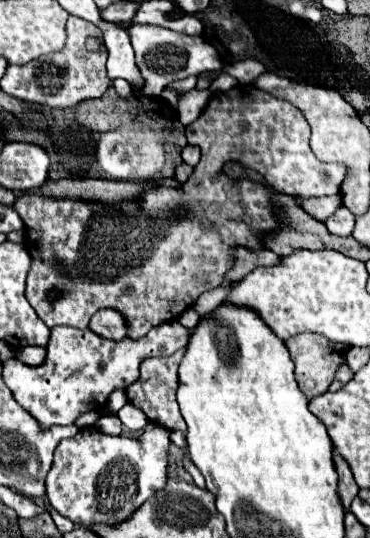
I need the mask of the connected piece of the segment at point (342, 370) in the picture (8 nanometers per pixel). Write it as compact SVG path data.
M341 365L335 379L333 379L333 383L331 383L331 387L329 387L329 391L339 391L345 383L349 383L351 377L353 377L353 371L347 365Z

